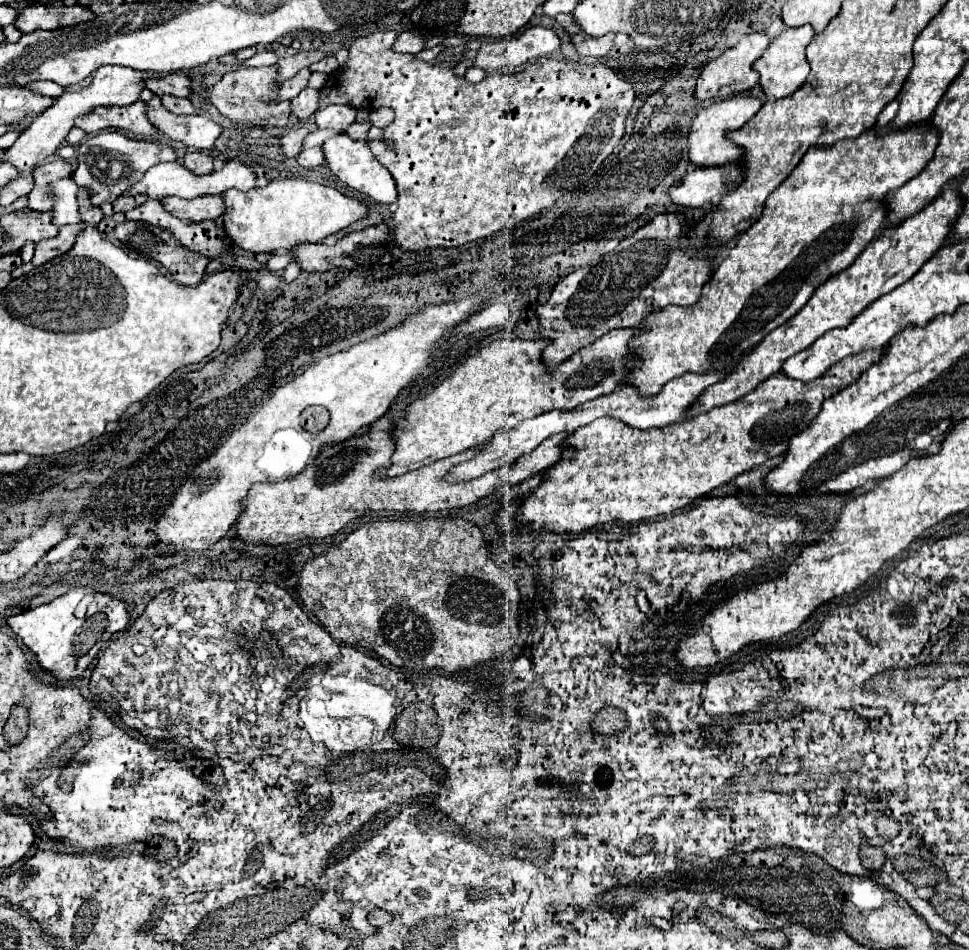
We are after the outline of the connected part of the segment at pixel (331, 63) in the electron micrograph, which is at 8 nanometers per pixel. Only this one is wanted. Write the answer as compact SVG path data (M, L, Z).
M327 56L325 60L321 60L321 62L317 62L317 64L311 64L309 68L311 68L313 72L325 72L325 74L331 74L331 72L335 72L335 70L339 68L339 64L337 64L335 56Z

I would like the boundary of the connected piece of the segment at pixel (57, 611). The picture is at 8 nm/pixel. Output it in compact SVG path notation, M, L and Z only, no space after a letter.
M73 588L49 604L41 604L7 618L7 626L37 656L39 666L45 672L51 672L57 680L79 678L109 644L113 634L125 630L127 624L129 612L121 600L109 594L89 592L89 588Z

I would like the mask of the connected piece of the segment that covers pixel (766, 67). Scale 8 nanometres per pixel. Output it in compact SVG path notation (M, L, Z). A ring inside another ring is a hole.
M809 24L799 28L785 28L763 52L763 56L753 64L753 70L759 74L759 86L767 98L785 98L797 86L801 86L809 74L809 62L805 60L805 48L813 40L813 28Z

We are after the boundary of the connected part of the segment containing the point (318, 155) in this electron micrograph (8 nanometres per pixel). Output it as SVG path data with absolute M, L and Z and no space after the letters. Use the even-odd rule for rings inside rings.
M315 146L315 148L303 150L303 152L297 156L297 162L299 162L303 168L315 168L315 166L325 164L323 148L321 148L321 146Z

